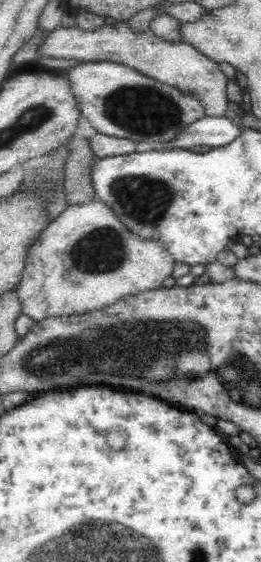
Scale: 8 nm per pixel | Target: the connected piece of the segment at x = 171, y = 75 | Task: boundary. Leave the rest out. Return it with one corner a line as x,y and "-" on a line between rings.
116,22
118,28
104,26
96,32
82,32
80,28
66,30
56,28
43,38
37,56
45,58
74,59
81,61
121,62
138,73
154,78
161,84
176,88
182,95
196,97
202,103
202,110
208,116
226,116
228,77
222,73
212,58
202,54
196,46
189,42
169,42
153,32
132,34
126,22

